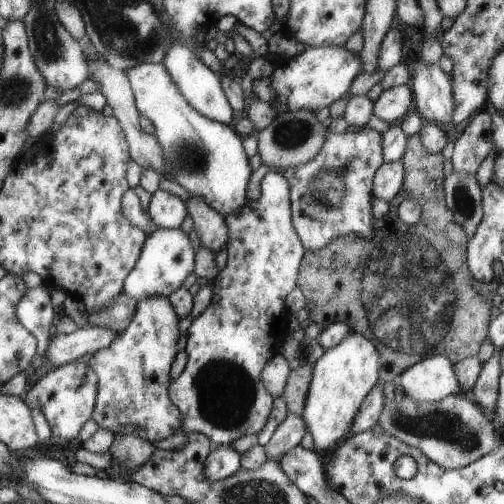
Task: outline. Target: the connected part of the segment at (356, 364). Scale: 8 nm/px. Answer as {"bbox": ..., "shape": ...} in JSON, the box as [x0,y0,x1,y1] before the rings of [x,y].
{"bbox":[302,331,381,458],"shape":[[[353,331],[337,346],[326,350],[313,364],[314,377],[311,379],[310,393],[307,395],[302,418],[307,431],[312,434],[315,450],[322,454],[323,458],[328,455],[326,448],[350,431],[351,424],[368,394],[380,382],[381,366],[381,355],[374,342],[368,336]]]}

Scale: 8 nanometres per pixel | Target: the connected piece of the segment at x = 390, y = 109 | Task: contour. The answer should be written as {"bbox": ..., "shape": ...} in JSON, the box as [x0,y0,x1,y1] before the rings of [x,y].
{"bbox":[374,84,414,124],"shape":[[[410,84],[384,89],[380,98],[375,101],[374,115],[390,124],[400,123],[407,116],[412,100],[414,94]]]}

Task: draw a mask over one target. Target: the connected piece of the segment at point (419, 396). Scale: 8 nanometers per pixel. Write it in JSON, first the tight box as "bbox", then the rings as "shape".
{"bbox":[394,355,463,402],"shape":[[[431,355],[429,358],[424,358],[399,377],[394,384],[402,384],[405,394],[417,402],[439,402],[449,395],[463,393],[463,386],[457,377],[455,364],[446,355]]]}

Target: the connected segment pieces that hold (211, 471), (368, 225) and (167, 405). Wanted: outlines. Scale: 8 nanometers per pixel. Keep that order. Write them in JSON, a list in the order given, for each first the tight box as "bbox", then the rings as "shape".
[{"bbox":[203,445,242,483],"shape":[[[231,445],[216,448],[203,463],[203,474],[210,483],[232,477],[242,466],[242,456]]]},{"bbox":[252,128,383,251],"shape":[[[369,128],[349,129],[342,134],[329,132],[321,152],[305,164],[292,168],[272,168],[263,163],[252,178],[252,201],[260,198],[264,170],[284,174],[291,184],[291,214],[306,251],[323,249],[331,241],[348,234],[370,238],[375,230],[372,203],[374,179],[382,168],[383,134]]]},{"bbox":[90,297,182,444],"shape":[[[151,297],[139,301],[138,309],[135,311],[134,320],[127,330],[118,334],[115,342],[110,347],[99,351],[90,357],[95,370],[99,372],[101,379],[101,390],[99,404],[95,413],[95,421],[100,427],[112,430],[117,436],[133,435],[142,438],[145,442],[152,444],[174,437],[174,431],[182,429],[182,412],[171,402],[170,388],[170,366],[178,352],[178,312],[171,306],[168,297]]]}]

